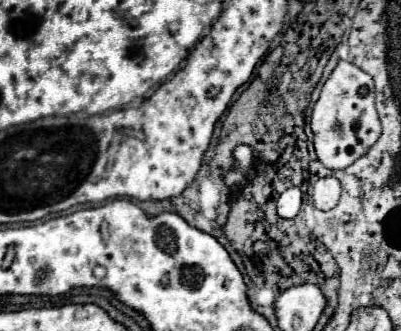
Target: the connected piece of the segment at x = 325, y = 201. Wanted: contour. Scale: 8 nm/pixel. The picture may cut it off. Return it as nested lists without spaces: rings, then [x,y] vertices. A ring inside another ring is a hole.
[[[333,176],[321,178],[313,184],[313,200],[319,210],[331,210],[333,206],[337,206],[339,196],[341,196],[341,184]]]

